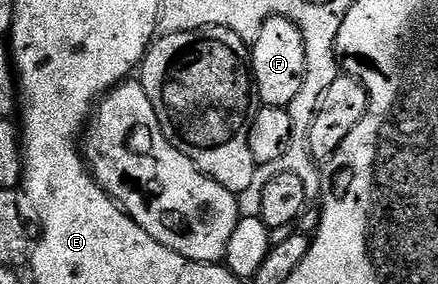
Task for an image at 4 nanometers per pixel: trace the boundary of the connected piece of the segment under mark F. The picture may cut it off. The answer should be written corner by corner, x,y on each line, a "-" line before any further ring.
283,17
268,18
260,27
257,37
252,42
252,48
250,49
250,67
254,79
257,100
263,106
271,105
277,109
289,107
292,99
296,99
296,95
300,95
300,87
304,83
304,75
306,74
304,39
302,38
302,32
296,27
296,23
292,23

